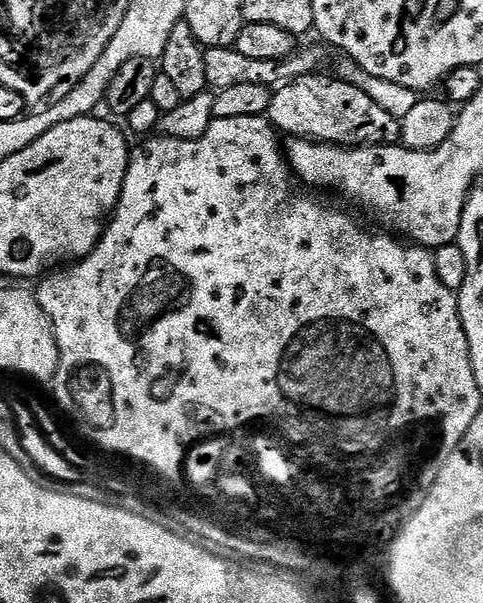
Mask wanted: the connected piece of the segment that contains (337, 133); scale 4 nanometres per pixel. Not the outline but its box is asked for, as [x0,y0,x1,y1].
[267,74,401,145]

